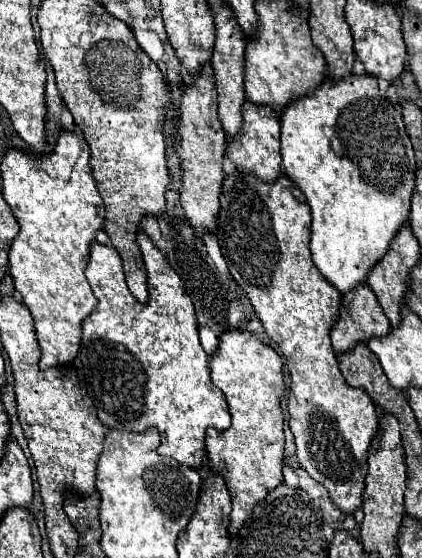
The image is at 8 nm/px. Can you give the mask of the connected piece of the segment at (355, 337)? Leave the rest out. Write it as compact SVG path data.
M363 281L357 289L341 297L339 319L331 327L331 343L337 353L353 349L357 343L367 343L371 337L385 337L391 329L373 289Z

